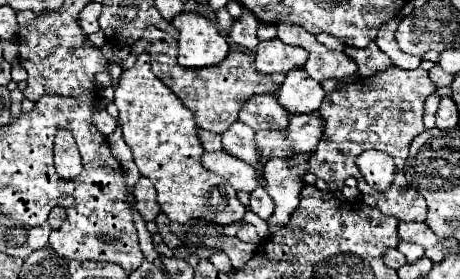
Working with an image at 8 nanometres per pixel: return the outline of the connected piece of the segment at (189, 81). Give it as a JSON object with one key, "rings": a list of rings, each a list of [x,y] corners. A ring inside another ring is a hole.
{"rings":[[[143,31],[143,37],[137,39],[131,45],[131,53],[149,53],[151,55],[151,71],[183,101],[187,109],[193,111],[195,123],[201,129],[213,131],[213,133],[223,133],[231,123],[237,121],[239,111],[243,103],[255,95],[255,93],[267,93],[279,89],[279,85],[271,83],[263,73],[259,73],[251,61],[251,55],[231,49],[227,59],[215,67],[201,67],[201,69],[185,69],[179,67],[177,63],[177,43],[175,39],[169,39],[167,33],[155,33],[151,31],[149,35]]]}

